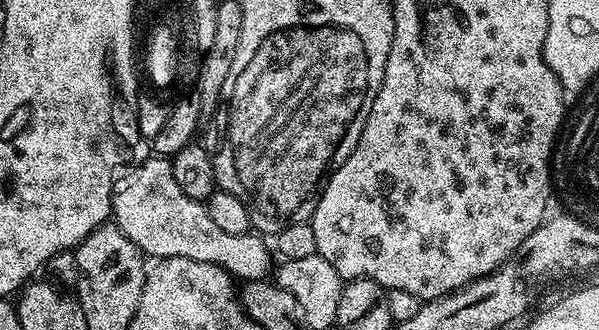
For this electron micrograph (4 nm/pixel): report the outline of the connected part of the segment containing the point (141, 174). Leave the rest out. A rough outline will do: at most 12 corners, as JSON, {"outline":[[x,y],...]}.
{"outline":[[166,157],[116,181],[114,225],[152,259],[201,260],[262,282],[258,233],[217,228]]}

